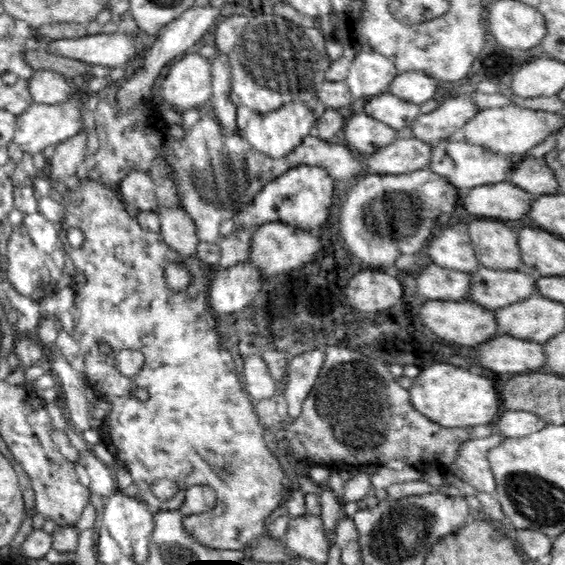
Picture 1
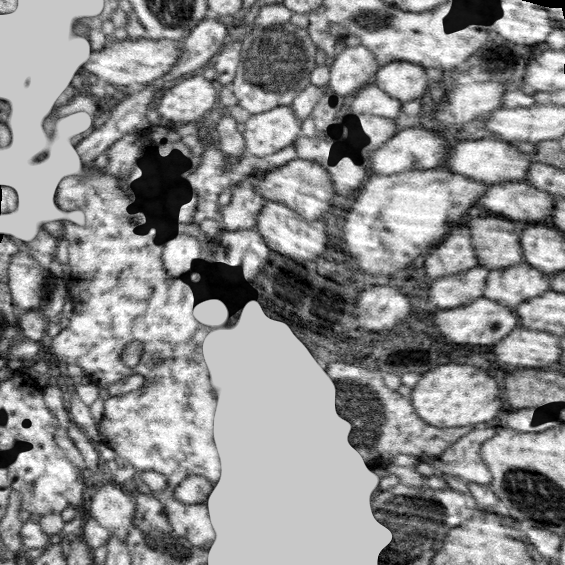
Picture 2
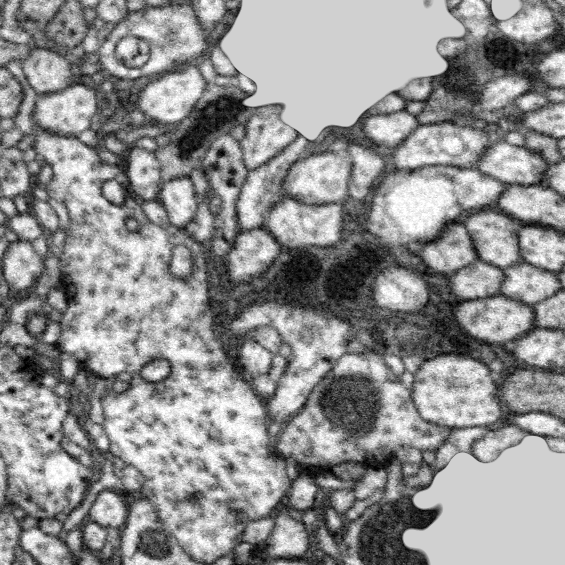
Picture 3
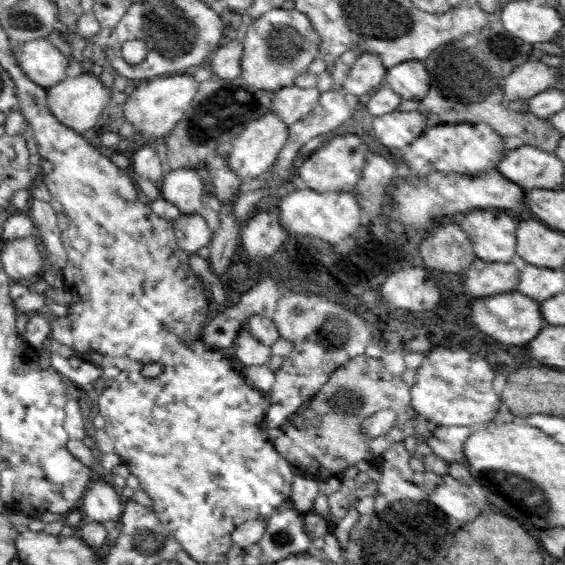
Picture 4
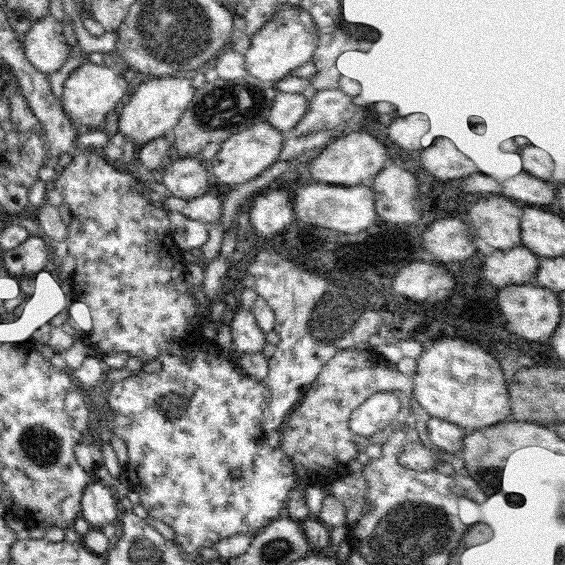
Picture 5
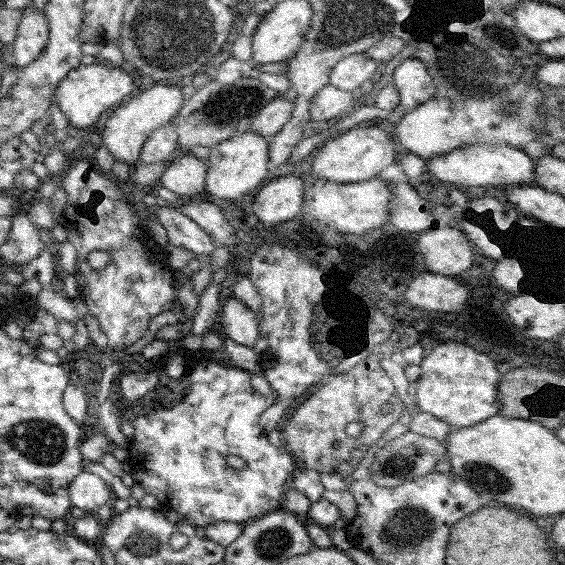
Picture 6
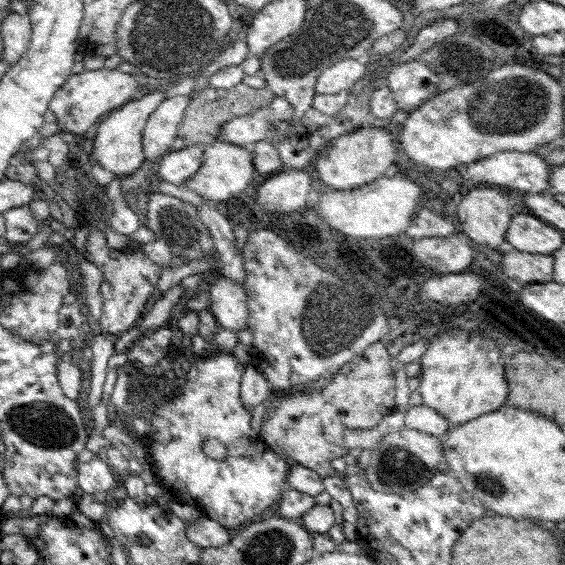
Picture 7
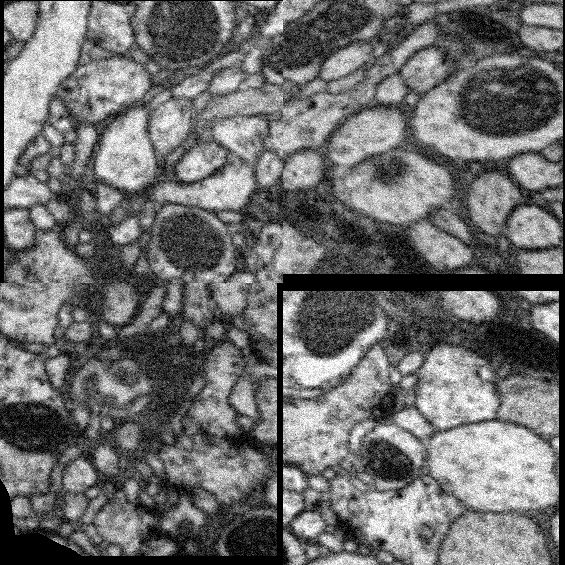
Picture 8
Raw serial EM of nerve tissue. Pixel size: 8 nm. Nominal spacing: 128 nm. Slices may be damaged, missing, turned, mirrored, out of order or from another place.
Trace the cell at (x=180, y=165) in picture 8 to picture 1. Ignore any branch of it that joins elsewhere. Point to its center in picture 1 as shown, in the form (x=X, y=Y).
(x=177, y=228)

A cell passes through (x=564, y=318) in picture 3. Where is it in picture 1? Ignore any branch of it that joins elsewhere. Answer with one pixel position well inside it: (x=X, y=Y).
(x=538, y=320)

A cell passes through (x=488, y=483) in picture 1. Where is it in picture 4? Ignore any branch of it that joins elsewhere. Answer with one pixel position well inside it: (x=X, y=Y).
(x=447, y=443)

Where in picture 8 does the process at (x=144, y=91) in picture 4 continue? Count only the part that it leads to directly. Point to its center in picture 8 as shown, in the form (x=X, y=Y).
(x=125, y=160)

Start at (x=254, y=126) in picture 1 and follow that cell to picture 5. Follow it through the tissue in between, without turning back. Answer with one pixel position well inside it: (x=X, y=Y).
(x=244, y=156)

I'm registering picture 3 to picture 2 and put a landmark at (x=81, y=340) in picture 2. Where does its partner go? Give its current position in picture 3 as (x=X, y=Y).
(x=81, y=339)

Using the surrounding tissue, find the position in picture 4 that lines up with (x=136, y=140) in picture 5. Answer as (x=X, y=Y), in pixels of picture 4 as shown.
(x=132, y=141)

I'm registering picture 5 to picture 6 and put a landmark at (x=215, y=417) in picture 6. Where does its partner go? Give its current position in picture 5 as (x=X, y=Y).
(x=216, y=423)

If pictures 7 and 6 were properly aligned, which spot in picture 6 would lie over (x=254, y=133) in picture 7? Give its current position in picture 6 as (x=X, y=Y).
(x=261, y=132)

